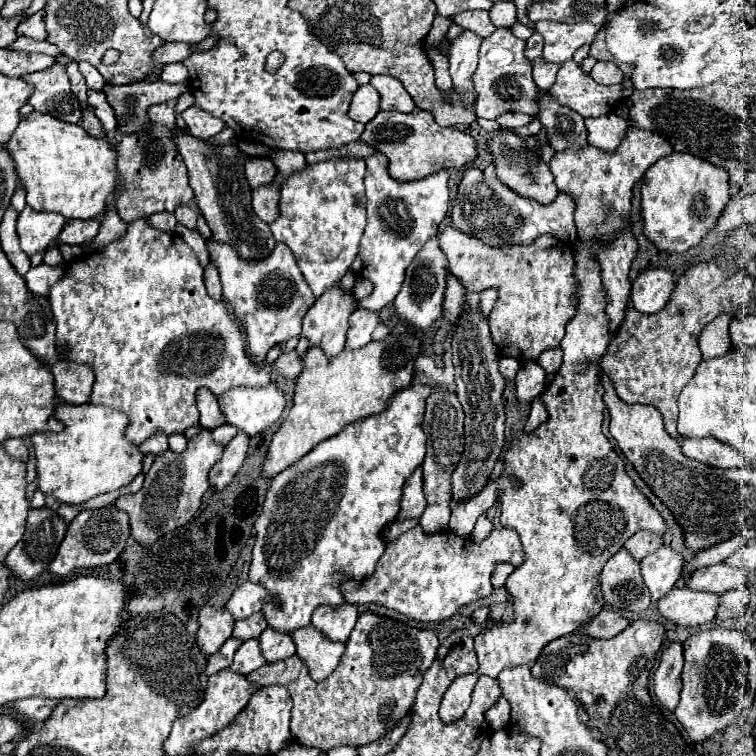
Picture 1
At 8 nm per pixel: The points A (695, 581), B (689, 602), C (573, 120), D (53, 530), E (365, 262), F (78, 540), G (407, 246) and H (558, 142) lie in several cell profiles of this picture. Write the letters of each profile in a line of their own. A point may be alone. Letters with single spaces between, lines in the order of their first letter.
A
B
C H
D
E G
F

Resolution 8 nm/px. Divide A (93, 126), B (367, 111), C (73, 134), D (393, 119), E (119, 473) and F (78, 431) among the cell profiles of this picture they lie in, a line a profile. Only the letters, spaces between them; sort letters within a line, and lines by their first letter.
A
B
C
D
E F

